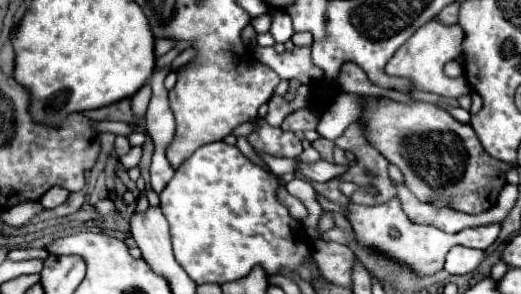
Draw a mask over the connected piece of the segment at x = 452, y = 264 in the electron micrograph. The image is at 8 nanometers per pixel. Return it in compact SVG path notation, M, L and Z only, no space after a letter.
M456 247L456 249L452 249L452 253L448 253L444 269L446 269L450 275L462 275L462 273L474 271L474 269L482 263L484 257L486 257L486 251Z

